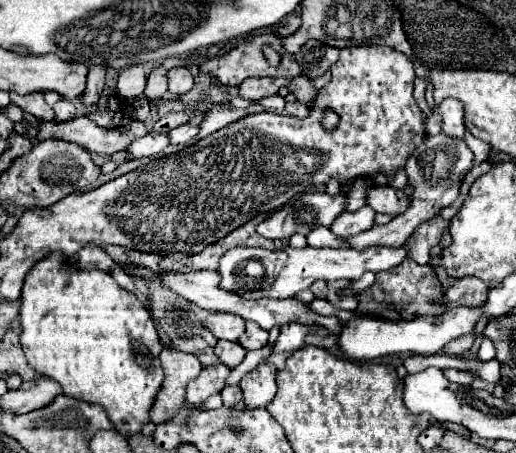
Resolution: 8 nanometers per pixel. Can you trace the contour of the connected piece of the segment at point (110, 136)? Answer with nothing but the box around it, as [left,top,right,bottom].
[37,117,147,155]

